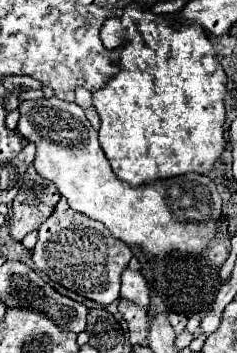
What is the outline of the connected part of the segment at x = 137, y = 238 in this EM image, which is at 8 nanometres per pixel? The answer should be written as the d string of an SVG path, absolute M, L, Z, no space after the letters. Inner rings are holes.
M55 96L39 100L23 100L19 104L19 114L21 114L17 124L19 134L37 146L33 160L35 170L57 186L57 190L61 192L61 196L67 198L73 210L103 222L117 240L123 240L129 246L137 244L141 250L153 256L165 256L171 250L201 252L203 248L207 248L211 240L215 240L215 232L221 222L221 196L217 192L217 184L211 178L203 174L187 174L187 176L173 176L167 180L155 180L155 184L145 184L143 188L131 188L113 174L109 160L105 158L97 142L97 130L89 124L83 110L75 102L69 104Z

